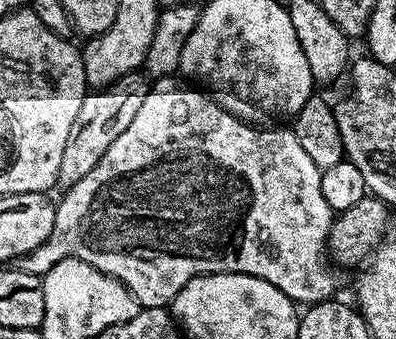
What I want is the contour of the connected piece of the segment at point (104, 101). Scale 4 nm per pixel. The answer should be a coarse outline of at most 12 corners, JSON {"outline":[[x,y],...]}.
{"outline":[[146,74],[92,90],[69,128],[60,188],[72,187],[133,121]]}

